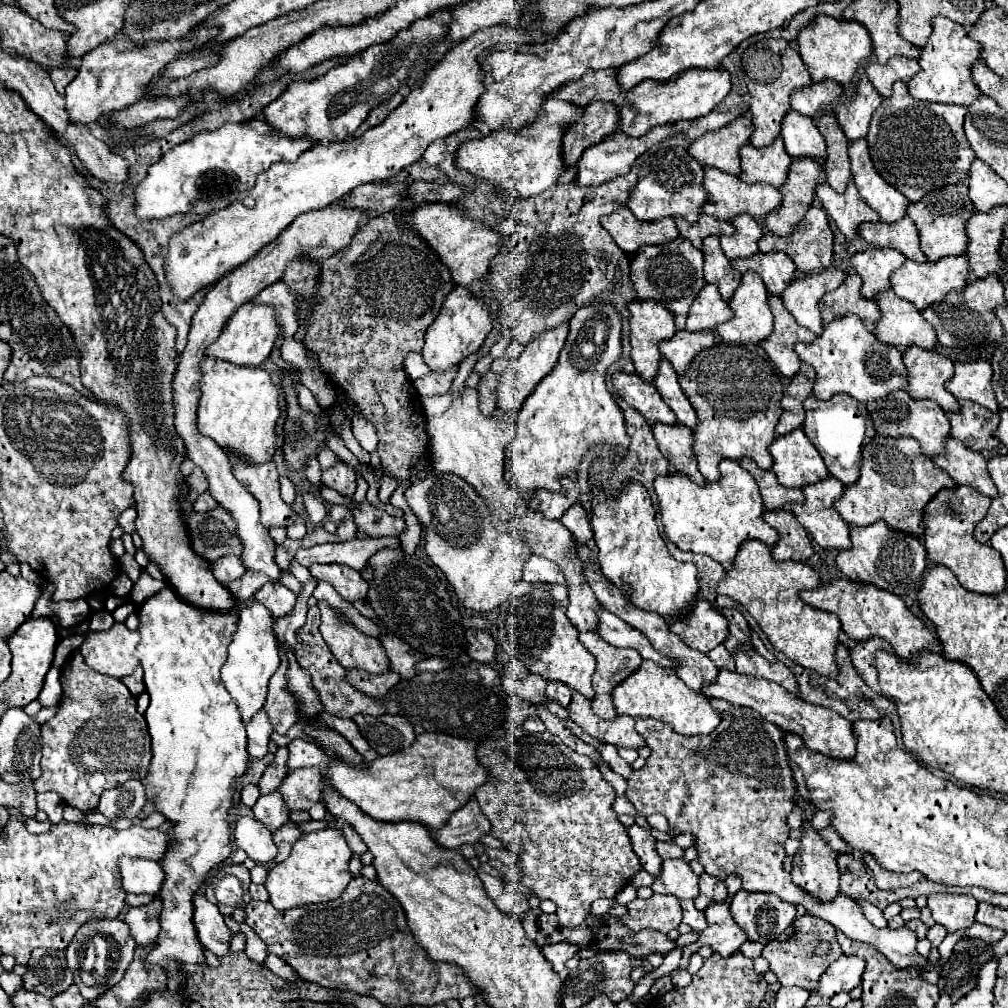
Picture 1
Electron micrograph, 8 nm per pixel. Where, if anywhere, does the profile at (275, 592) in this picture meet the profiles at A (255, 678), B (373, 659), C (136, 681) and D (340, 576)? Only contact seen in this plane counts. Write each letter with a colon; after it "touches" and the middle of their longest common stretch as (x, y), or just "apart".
A: touches (265, 606)
B: apart
C: apart
D: apart

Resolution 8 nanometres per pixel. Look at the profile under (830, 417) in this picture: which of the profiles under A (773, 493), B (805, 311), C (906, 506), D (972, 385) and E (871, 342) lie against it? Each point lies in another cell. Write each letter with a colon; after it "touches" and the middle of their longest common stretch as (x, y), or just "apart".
A: apart
B: apart
C: touches (861, 461)
D: apart
E: touches (836, 394)

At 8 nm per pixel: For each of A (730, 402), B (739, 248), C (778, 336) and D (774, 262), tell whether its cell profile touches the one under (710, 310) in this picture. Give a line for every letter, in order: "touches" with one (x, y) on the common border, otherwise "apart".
A: apart
B: apart
C: apart
D: apart

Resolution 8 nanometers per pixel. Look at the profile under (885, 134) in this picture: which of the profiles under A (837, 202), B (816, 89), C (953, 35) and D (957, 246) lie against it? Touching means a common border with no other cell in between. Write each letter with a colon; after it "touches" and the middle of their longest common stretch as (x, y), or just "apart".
A: apart
B: apart
C: touches (931, 101)
D: touches (938, 188)

